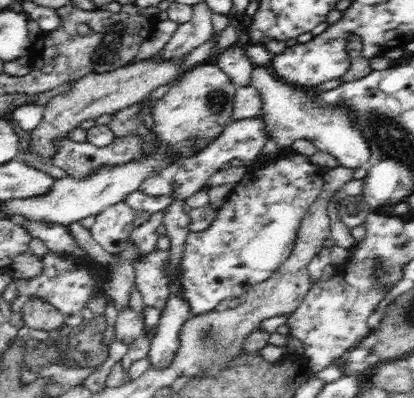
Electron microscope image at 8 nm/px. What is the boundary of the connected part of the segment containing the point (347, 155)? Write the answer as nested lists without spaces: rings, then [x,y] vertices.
[[[255,66],[250,85],[259,90],[263,96],[263,109],[260,115],[267,124],[267,132],[271,134],[271,139],[274,138],[279,145],[289,148],[294,139],[310,139],[317,150],[330,153],[338,161],[338,165],[345,169],[355,170],[368,165],[370,149],[366,138],[355,129],[350,115],[342,107],[318,109],[312,101],[318,94],[314,89],[289,86],[281,82],[268,66]]]

